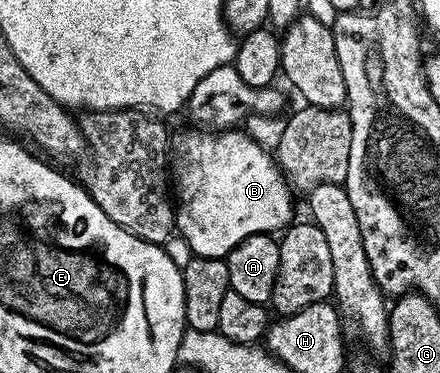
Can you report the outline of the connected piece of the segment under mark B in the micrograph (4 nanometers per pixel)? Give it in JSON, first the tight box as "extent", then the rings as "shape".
{"extent":[169,130,293,258],"shape":[[[190,130],[174,133],[169,148],[169,172],[177,197],[175,227],[183,235],[182,243],[192,253],[205,258],[225,258],[240,242],[250,236],[275,234],[292,223],[291,195],[293,189],[279,171],[270,151],[255,144],[243,130]]]}

